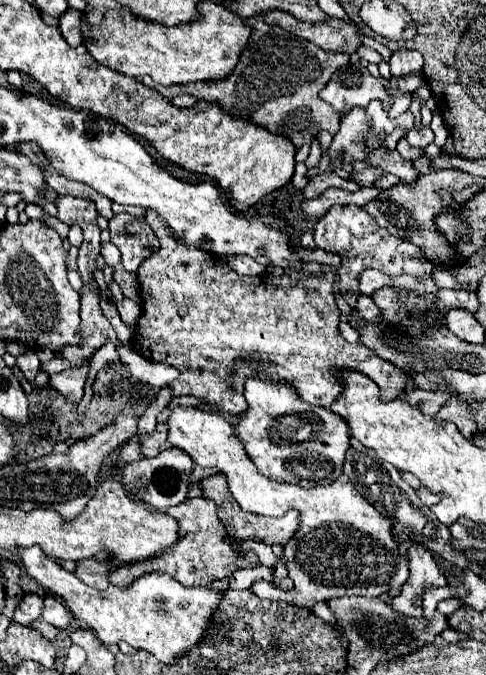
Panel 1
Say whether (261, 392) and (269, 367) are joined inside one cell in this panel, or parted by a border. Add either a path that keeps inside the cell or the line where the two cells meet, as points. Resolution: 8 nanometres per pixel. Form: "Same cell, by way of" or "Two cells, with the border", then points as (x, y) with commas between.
Two cells, with the border (244, 414), (248, 411), (249, 407), (248, 401), (244, 397), (244, 383), (248, 379), (259, 379), (271, 384), (289, 384), (292, 387)

